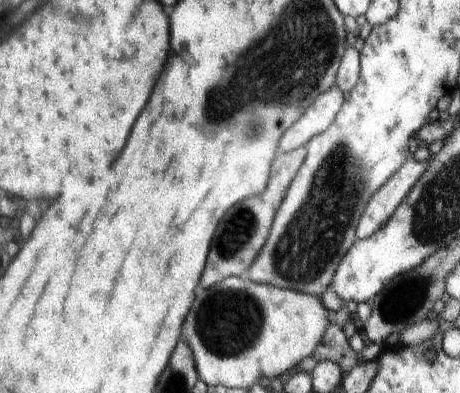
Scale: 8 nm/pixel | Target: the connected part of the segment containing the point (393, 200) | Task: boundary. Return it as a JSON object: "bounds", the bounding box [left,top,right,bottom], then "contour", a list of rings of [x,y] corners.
{"bounds":[355,156,428,240],"contour":[[[410,156],[409,160],[383,184],[383,188],[379,188],[379,192],[367,202],[367,208],[359,218],[355,231],[357,239],[365,240],[373,236],[393,216],[393,212],[399,208],[407,193],[411,192],[411,188],[427,170],[427,164],[428,160],[418,162]]]}

